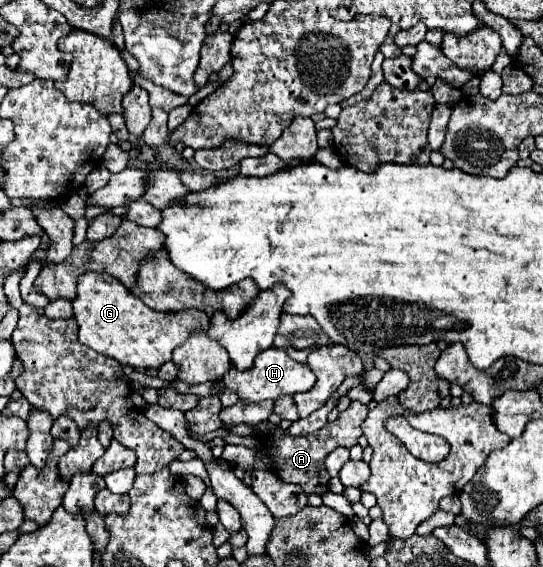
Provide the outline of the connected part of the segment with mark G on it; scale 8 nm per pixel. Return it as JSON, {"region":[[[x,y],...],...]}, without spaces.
{"region":[[[84,273],[78,281],[78,297],[72,305],[74,319],[80,327],[80,341],[96,353],[134,369],[158,369],[172,359],[172,351],[192,333],[204,333],[210,329],[210,317],[198,309],[174,315],[152,311],[120,281],[108,277],[108,273]]]}

